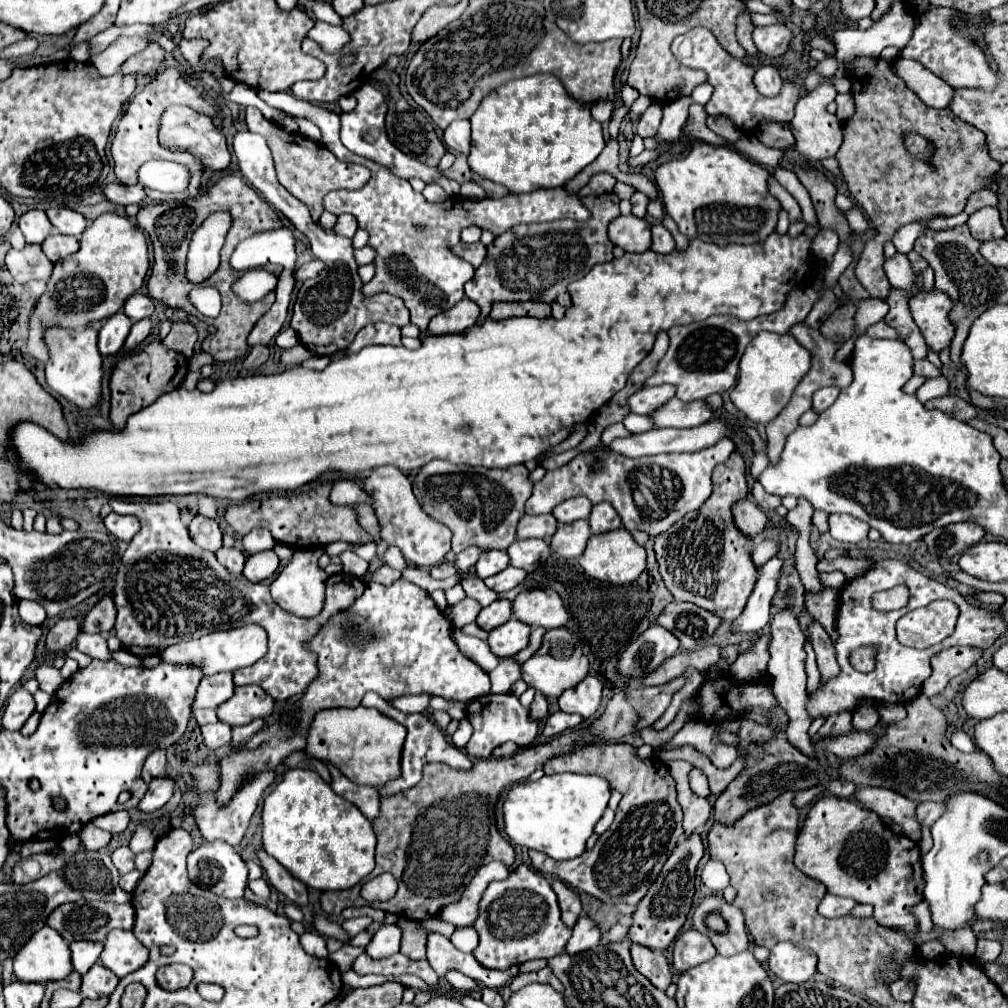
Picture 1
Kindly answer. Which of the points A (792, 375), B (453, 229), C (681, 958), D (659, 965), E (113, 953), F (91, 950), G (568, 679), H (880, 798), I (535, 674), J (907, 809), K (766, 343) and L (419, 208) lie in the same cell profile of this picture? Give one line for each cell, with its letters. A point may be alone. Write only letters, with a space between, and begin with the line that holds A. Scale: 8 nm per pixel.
A K
B L
C
D
E
F
G I
H J

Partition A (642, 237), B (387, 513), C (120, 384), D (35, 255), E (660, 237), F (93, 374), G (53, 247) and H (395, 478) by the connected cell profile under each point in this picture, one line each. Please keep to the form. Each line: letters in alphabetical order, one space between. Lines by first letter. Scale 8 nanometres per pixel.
A
B H
C
D
E
F
G

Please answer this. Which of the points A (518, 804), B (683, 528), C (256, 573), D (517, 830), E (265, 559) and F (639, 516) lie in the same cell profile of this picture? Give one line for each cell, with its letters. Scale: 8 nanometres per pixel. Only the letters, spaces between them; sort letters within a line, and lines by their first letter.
A D
B
C E
F

